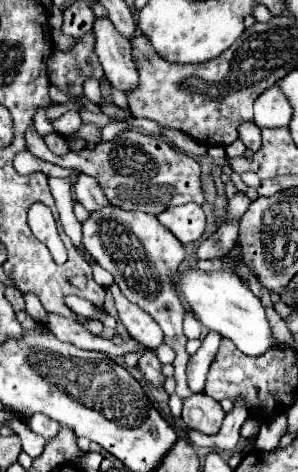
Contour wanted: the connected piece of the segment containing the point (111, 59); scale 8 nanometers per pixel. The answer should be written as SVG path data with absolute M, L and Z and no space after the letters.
M108 17L94 21L92 33L96 37L96 55L104 67L106 79L120 91L134 89L138 85L138 73L130 55L130 41L114 27Z

